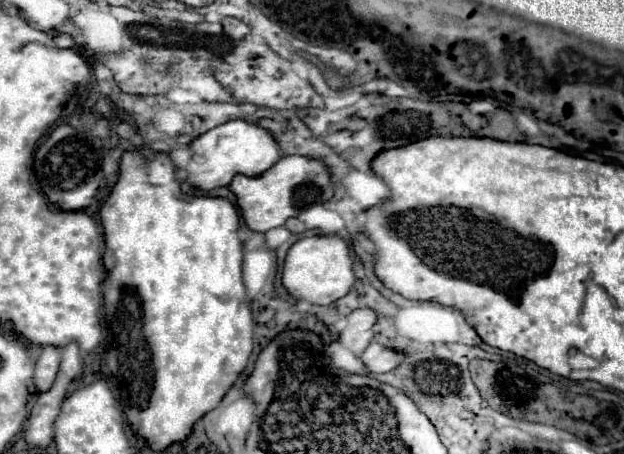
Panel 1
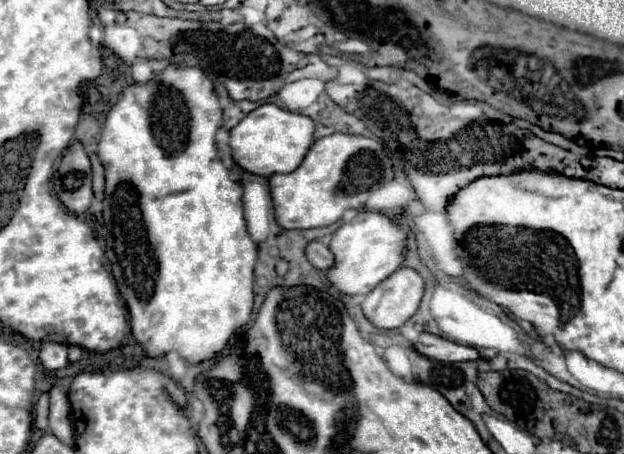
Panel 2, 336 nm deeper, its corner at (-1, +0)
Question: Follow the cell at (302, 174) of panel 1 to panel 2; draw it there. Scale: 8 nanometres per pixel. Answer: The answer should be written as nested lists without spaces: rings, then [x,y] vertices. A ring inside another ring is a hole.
[[[343,133],[317,139],[293,173],[269,177],[277,225],[283,229],[333,225],[341,219],[343,211],[361,209],[373,187],[391,179],[391,159],[379,141]]]

